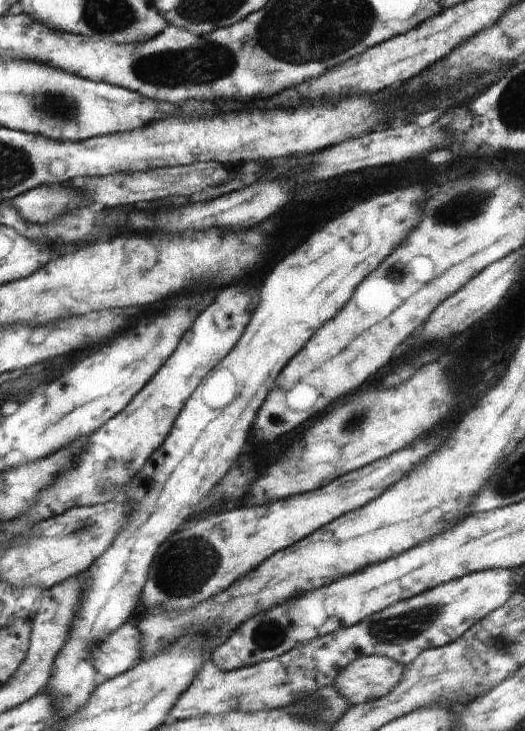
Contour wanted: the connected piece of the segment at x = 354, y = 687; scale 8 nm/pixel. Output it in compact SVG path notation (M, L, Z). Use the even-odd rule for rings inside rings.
M378 655L358 657L340 671L334 686L349 700L349 704L357 705L388 694L402 680L404 671L405 665L388 657Z

